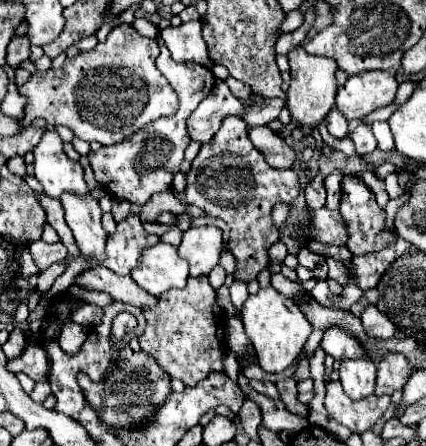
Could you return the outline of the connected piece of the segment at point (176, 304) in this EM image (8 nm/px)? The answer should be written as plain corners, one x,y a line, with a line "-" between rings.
208,276
188,278
186,288
168,290
158,298
154,310
144,310
146,330
138,338
140,348
154,356
156,362
186,386
196,386
210,372
224,372
224,330
216,320
216,314
224,314
216,304
216,290
210,286

